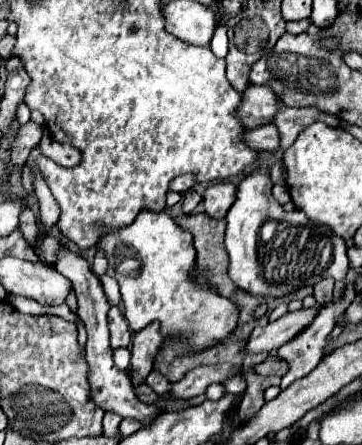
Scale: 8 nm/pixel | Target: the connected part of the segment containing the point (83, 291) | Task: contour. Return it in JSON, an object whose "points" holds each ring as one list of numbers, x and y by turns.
{"points":[[62,245,58,247,56,253,56,263,54,269,60,271,74,287,76,291,76,299,78,299,78,317,84,321,84,327,88,331,88,343,86,343,86,363,88,363,88,383,90,383,90,399,104,411,112,411,118,413,122,417,130,417,130,419,138,419,144,425,148,425,154,417,156,417,156,409,154,407,146,407,144,403,140,403,140,399,136,397,134,389,132,389,132,381,130,375,122,369,118,369,114,365,112,359,112,347,108,341,108,309,110,303,96,279,96,275,90,271,90,265,84,257,80,257,78,253,72,253,70,247]]}

